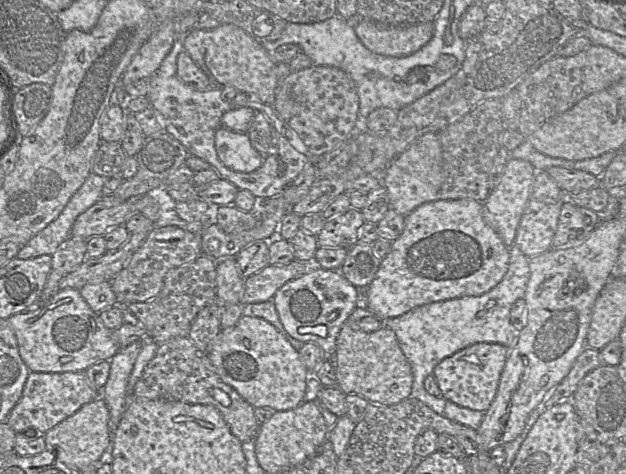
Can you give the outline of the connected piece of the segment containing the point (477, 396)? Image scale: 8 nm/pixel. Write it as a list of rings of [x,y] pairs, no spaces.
[[[481,342],[443,359],[433,371],[442,397],[461,407],[485,412],[496,396],[509,351],[502,344]]]

